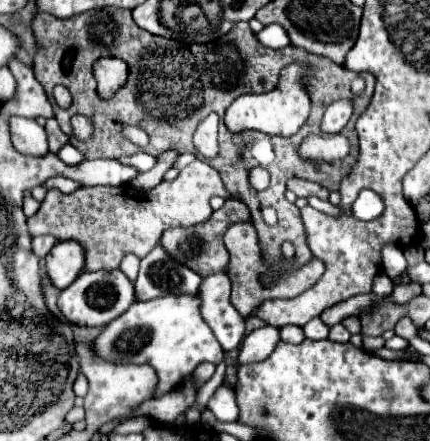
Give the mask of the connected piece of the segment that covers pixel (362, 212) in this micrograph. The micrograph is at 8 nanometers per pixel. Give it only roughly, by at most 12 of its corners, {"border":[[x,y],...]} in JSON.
{"border":[[364,189],[354,201],[352,213],[362,221],[378,219],[384,201]]}

